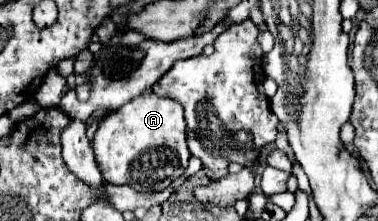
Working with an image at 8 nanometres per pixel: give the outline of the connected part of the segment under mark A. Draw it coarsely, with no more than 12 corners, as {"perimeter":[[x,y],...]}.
{"perimeter":[[153,91],[105,115],[111,185],[161,191],[189,161],[181,105]]}

